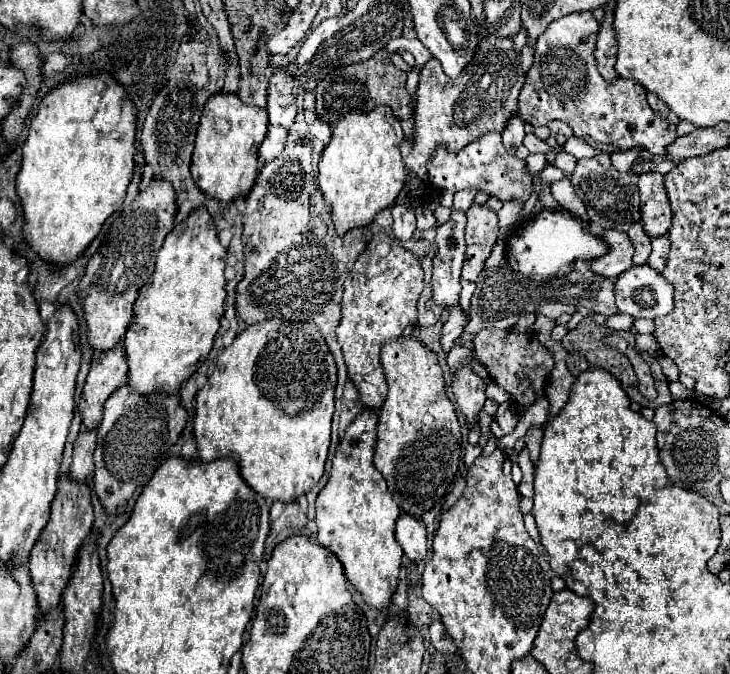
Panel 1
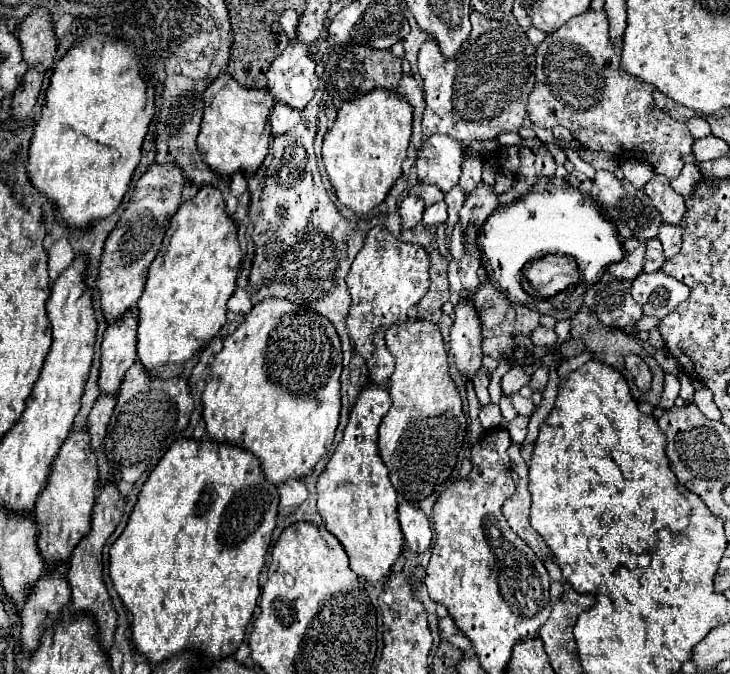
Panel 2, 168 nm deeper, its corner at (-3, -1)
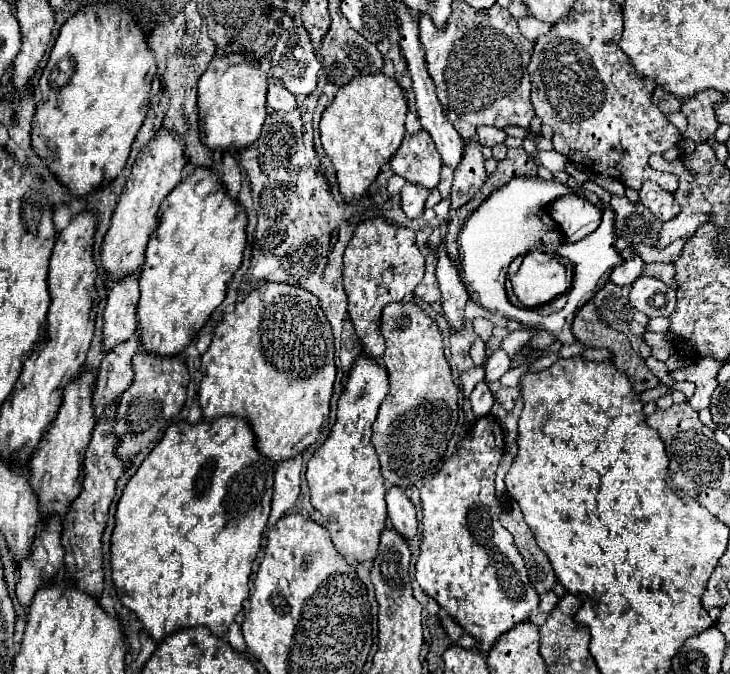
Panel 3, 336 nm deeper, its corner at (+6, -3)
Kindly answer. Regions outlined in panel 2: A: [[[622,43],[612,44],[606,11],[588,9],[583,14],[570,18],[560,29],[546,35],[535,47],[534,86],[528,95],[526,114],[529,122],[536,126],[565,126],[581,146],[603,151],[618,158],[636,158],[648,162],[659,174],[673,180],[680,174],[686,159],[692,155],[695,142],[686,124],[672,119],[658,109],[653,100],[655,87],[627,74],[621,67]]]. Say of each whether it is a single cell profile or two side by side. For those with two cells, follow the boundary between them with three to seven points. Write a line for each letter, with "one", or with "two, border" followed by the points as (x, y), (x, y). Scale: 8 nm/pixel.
A: one

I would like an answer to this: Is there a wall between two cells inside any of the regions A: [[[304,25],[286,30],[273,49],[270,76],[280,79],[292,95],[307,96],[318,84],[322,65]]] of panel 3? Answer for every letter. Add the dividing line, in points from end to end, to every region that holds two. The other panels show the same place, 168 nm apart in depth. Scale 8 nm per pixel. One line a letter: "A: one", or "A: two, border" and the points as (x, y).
A: one

